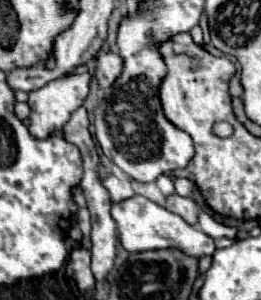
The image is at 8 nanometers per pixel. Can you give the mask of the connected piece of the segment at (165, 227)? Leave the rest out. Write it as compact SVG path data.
M131 196L125 202L113 204L111 216L117 224L117 236L121 246L135 254L135 252L145 252L145 250L161 250L161 248L179 248L187 256L211 256L215 252L215 242L203 234L201 230L189 226L183 218L177 214L165 210L163 206L147 200L145 196Z

